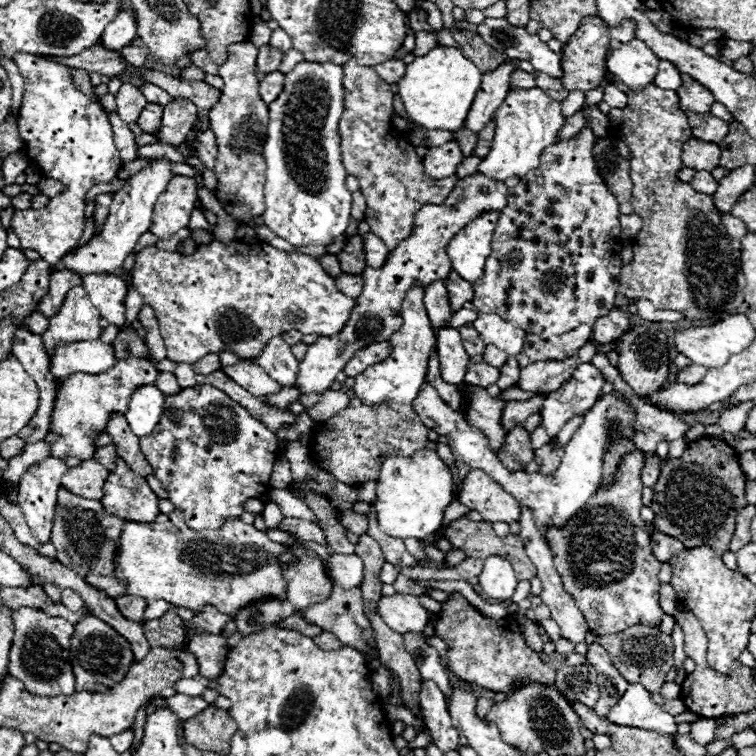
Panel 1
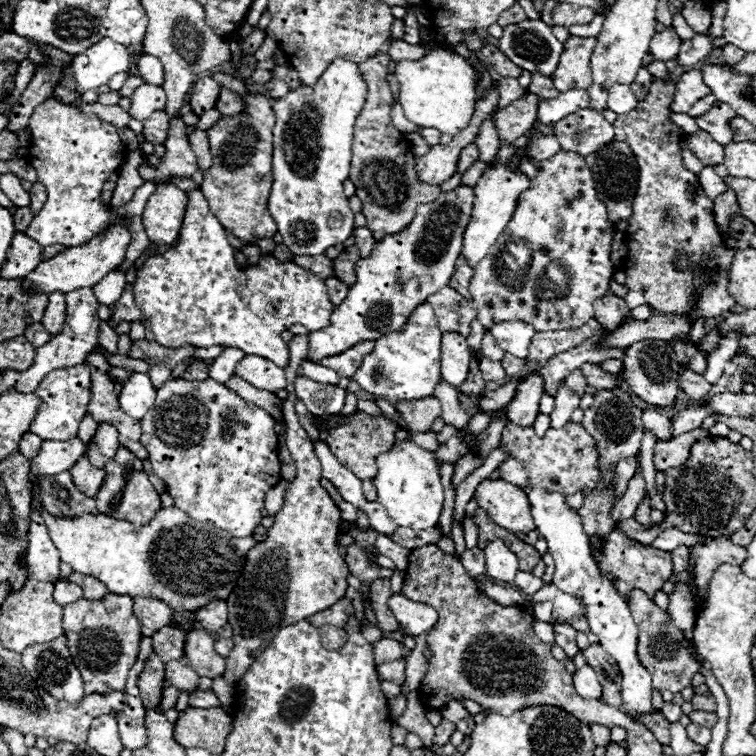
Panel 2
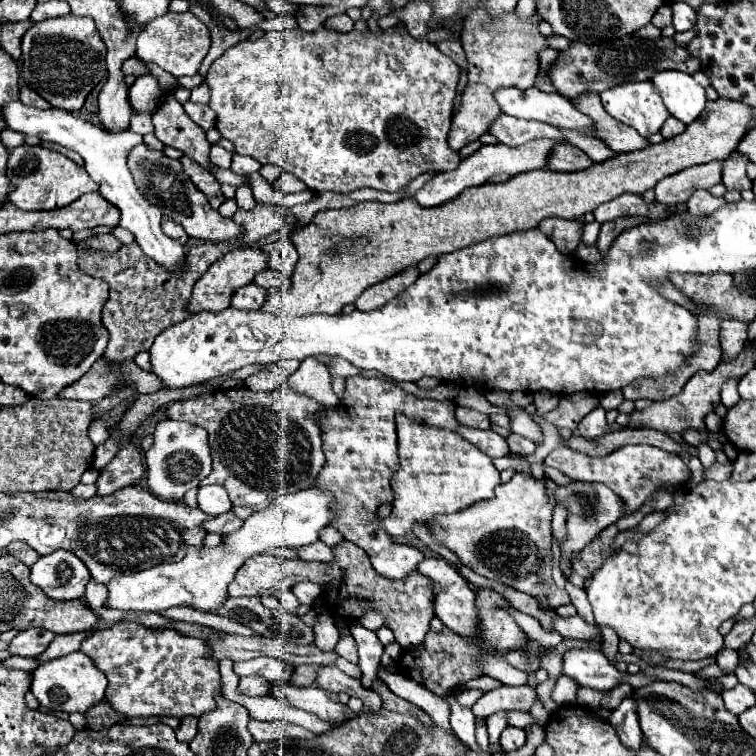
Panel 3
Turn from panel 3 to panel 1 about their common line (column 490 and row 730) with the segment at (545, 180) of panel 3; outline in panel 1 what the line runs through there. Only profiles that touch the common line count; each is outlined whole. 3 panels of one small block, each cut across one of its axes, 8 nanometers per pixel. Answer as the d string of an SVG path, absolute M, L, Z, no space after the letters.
M208 706L198 716L184 722L184 738L202 752L228 754L230 738L238 730L236 722L226 710Z

